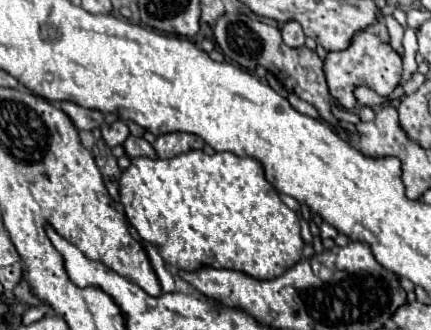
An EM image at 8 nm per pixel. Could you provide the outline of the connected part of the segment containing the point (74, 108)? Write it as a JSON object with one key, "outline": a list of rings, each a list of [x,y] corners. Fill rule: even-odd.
{"outline":[[[61,102],[61,110],[73,120],[77,130],[93,130],[103,124],[103,114],[99,110],[89,110],[73,102]]]}

